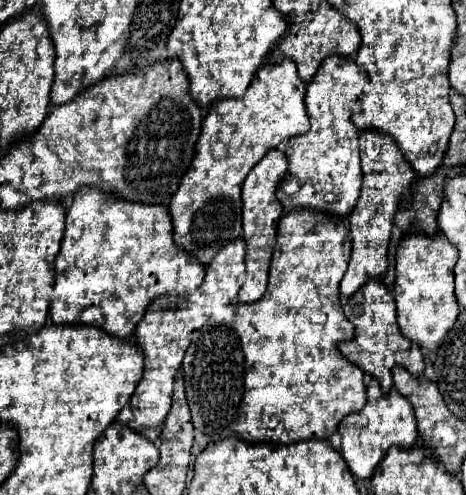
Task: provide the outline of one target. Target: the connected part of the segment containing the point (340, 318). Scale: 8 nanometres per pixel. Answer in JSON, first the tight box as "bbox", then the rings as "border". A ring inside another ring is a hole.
{"bbox":[182,209,366,443],"border":[[[300,209],[300,213],[286,213],[280,219],[278,241],[276,241],[272,263],[270,263],[270,279],[268,279],[266,293],[254,303],[234,305],[226,321],[218,321],[210,317],[194,333],[192,345],[188,347],[184,355],[182,371],[184,371],[184,381],[186,381],[186,397],[188,397],[188,405],[192,411],[192,425],[196,429],[206,433],[212,441],[218,441],[224,437],[238,437],[248,443],[296,443],[296,441],[306,441],[306,439],[330,439],[330,435],[336,431],[338,423],[346,415],[356,413],[356,409],[362,409],[362,405],[366,403],[364,371],[360,371],[360,367],[354,365],[352,361],[344,359],[344,355],[338,349],[340,341],[350,341],[354,337],[352,323],[342,313],[340,291],[338,291],[340,279],[348,267],[350,251],[352,251],[352,237],[350,237],[350,227],[346,221],[328,221],[328,217],[320,217],[320,213],[308,213],[308,209]]]}

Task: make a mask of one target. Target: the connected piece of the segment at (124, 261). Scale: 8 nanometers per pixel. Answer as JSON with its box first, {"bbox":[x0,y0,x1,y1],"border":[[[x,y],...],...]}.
{"bbox":[50,189,204,339],"border":[[[80,189],[80,193],[76,193],[76,197],[72,199],[72,205],[66,213],[66,231],[64,231],[64,239],[60,245],[60,251],[56,255],[56,263],[54,263],[54,291],[52,291],[52,303],[50,303],[50,319],[52,323],[70,323],[70,325],[94,325],[104,329],[106,333],[118,335],[122,339],[132,337],[134,331],[134,321],[138,323],[144,317],[144,311],[148,309],[148,305],[160,297],[160,295],[190,295],[194,289],[200,287],[202,279],[204,279],[204,269],[200,265],[200,261],[196,261],[196,257],[188,257],[182,249],[176,249],[174,239],[172,239],[172,217],[168,213],[166,205],[136,205],[134,201],[116,201],[116,197],[104,197],[104,193],[96,193],[96,189]]]}

